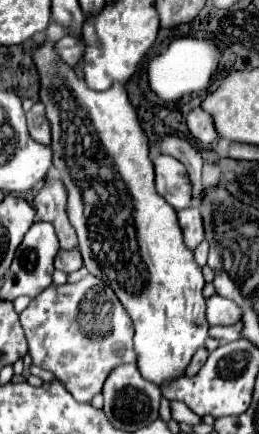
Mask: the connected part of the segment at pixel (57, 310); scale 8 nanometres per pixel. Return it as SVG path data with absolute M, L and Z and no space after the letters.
M91 274L75 284L45 288L21 312L21 324L33 364L51 370L79 402L91 402L115 366L137 360L131 318L115 292Z

